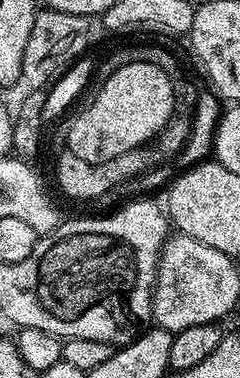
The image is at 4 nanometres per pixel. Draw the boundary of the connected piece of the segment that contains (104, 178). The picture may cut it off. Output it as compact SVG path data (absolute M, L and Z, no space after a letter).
M127 45L115 47L110 50L110 60L116 61L123 57L127 63L127 57L151 57L151 63L160 65L167 72L175 87L175 110L171 112L171 118L167 125L155 138L153 143L148 143L137 147L133 151L125 151L125 155L116 155L114 159L105 159L105 163L85 163L85 159L77 159L77 155L63 151L60 152L59 162L55 165L55 181L59 184L59 189L67 197L72 197L75 201L96 201L98 202L106 193L113 193L120 185L124 185L129 179L143 177L150 169L155 169L158 165L163 165L167 160L176 156L177 150L184 144L191 128L191 118L195 111L197 100L197 89L194 89L189 82L183 78L183 69L179 66L179 61L167 49L162 49L159 45Z

